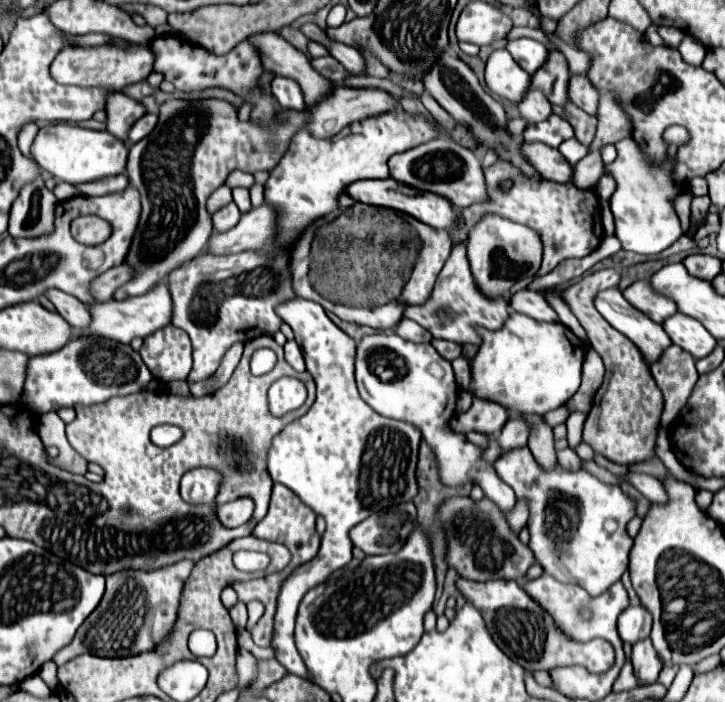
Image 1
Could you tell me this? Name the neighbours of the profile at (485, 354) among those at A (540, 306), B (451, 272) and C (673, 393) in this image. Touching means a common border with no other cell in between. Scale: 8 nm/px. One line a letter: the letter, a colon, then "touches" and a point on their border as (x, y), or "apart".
A: touches (533, 317)
B: touches (490, 327)
C: apart

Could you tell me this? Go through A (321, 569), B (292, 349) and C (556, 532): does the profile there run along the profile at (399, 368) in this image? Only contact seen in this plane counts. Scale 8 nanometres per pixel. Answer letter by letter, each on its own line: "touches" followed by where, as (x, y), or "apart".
A: touches (371, 406)
B: apart
C: touches (504, 482)

